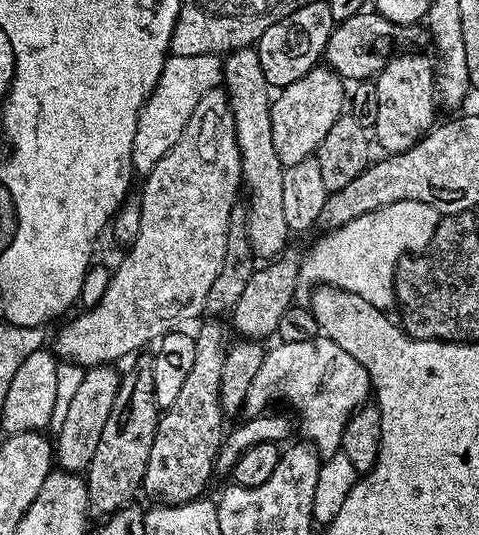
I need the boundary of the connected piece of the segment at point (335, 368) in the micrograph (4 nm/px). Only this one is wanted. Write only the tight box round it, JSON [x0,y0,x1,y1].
[243,337,371,460]

